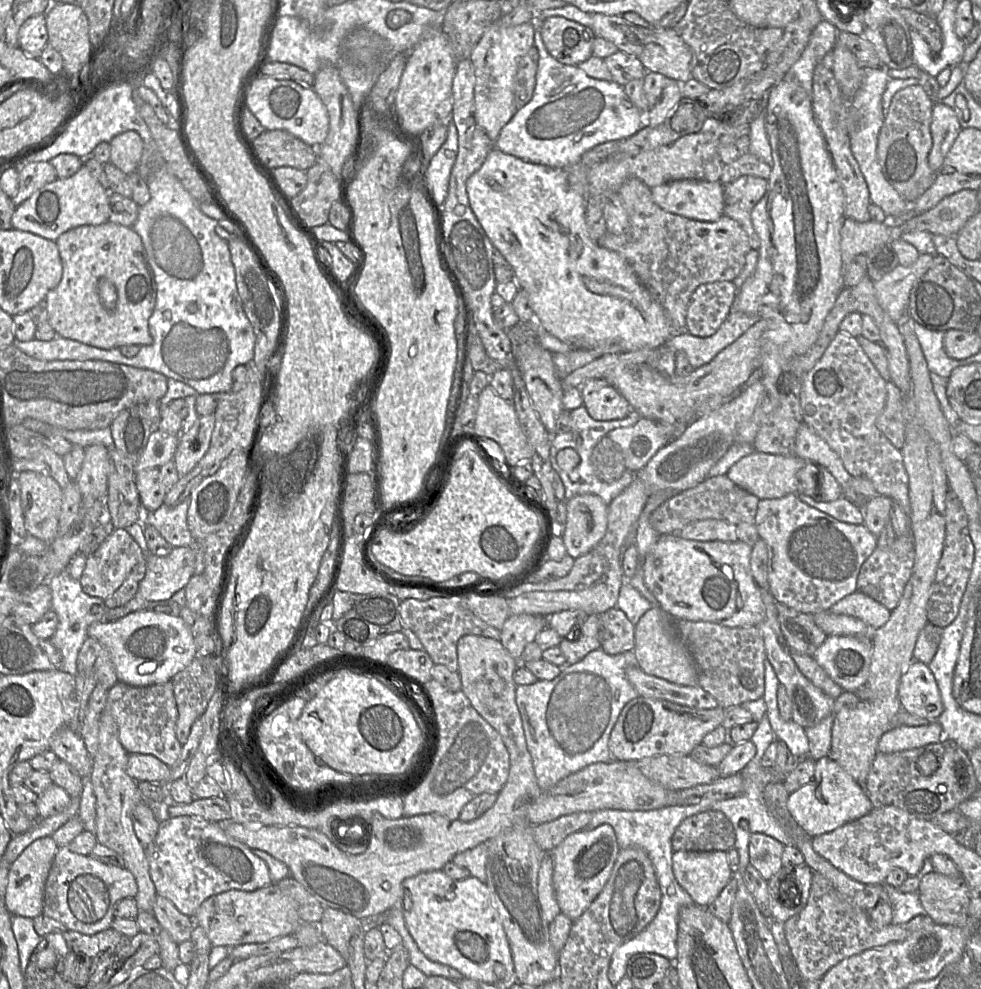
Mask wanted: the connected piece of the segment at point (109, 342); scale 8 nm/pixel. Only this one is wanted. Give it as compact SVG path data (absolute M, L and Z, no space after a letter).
M106 222L82 225L61 234L55 241L63 266L59 284L46 297L48 321L58 336L79 341L100 349L120 348L124 345L151 345L148 320L156 302L156 284L152 266L142 239L132 227Z

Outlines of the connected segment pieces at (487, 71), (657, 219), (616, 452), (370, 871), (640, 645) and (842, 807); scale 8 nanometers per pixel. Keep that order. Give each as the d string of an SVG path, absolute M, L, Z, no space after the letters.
M499 19L485 31L471 52L469 59L475 75L474 118L493 142L518 110L513 93L514 79L520 60L534 46L535 30L533 21L506 26Z
M636 177L628 178L621 185L618 194L629 218L629 227L620 235L607 231L599 238L599 245L625 259L639 281L666 312L674 333L684 331L688 305L695 289L702 284L733 281L741 273L746 256L752 249L748 235L737 221L725 215L715 222L705 222L664 211L653 201L650 188Z
M608 436L594 446L591 463L598 479L608 483L620 478L627 470L620 447Z
M467 634L457 643L458 674L461 691L466 695L473 708L501 736L508 751L510 769L508 779L497 795L494 805L479 818L471 822L459 819L450 820L437 813L420 814L412 817L387 819L378 812L371 818L370 841L366 851L350 855L340 851L320 831L301 826L268 826L262 823L237 823L229 820L216 822L230 837L247 845L250 849L262 850L286 864L290 876L299 882L324 908L334 908L361 920L382 917L402 898L402 882L422 872L442 870L452 858L466 850L487 842L503 830L516 825L540 825L561 816L577 812L595 812L603 809L626 811L649 811L669 806L669 794L674 792L651 781L637 768L635 762L611 760L607 763L593 763L580 771L561 779L552 788L543 790L535 776L531 755L527 749L521 717L515 699L516 685L513 674L519 665L506 650L500 640Z
M658 605L652 606L635 625L634 654L637 665L647 674L682 686L698 685L698 669L686 645L671 625L671 617Z
M825 756L816 761L812 780L790 794L787 808L798 825L811 837L816 837L868 814L873 806L865 788L836 761Z

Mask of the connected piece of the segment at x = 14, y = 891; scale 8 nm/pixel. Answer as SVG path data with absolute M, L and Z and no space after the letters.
M51 836L39 838L27 846L11 864L4 904L12 915L35 918L42 914L45 883L58 848Z

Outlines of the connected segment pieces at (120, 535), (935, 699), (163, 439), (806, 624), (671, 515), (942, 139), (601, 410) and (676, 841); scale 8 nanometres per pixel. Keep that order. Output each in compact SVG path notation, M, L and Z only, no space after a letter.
M114 529L98 549L87 556L85 568L79 580L81 588L89 596L105 600L122 585L135 565L145 558L144 552L125 529Z
M913 660L898 686L901 708L910 714L935 721L944 706L935 677L928 664Z
M157 428L151 432L143 453L134 467L135 473L147 468L160 468L173 459L178 444L178 435Z
M776 603L782 634L791 650L813 655L827 635L816 625L812 615L795 611L783 603Z
M726 474L707 477L698 485L679 492L659 505L650 515L651 526L658 535L678 532L687 524L705 519L724 520L737 525L754 523L759 498L732 482Z
M943 102L934 103L930 125L932 148L928 157L932 171L940 170L961 129L956 114L950 107Z
M589 379L581 386L583 405L598 421L625 418L631 411L628 400L606 379Z
M704 811L684 819L672 837L675 851L724 851L734 847L735 831L720 811Z

